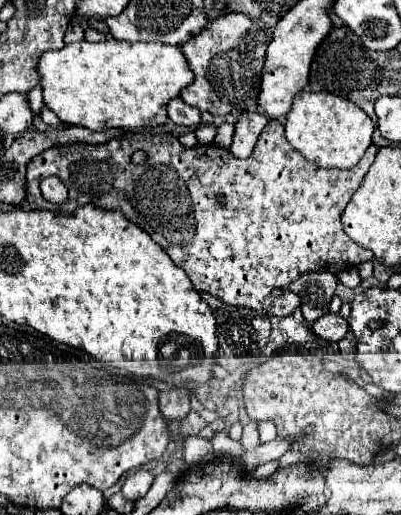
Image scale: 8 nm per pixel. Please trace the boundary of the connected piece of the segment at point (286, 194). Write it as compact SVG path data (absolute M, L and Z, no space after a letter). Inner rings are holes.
M268 121L266 129L260 133L254 153L242 161L232 157L232 153L216 143L196 145L186 149L176 135L150 135L150 133L130 133L114 137L106 143L70 143L52 147L36 155L28 163L28 205L30 209L48 209L54 213L72 213L76 207L94 203L100 209L120 211L128 221L144 229L168 255L172 261L186 271L190 281L200 293L210 293L228 305L250 307L264 317L270 313L276 317L290 315L300 307L300 297L288 291L288 285L300 277L304 271L326 269L330 273L340 273L362 261L370 261L374 255L356 245L344 231L342 213L360 187L364 175L368 173L374 157L378 153L376 145L370 145L366 155L352 169L322 169L306 161L284 137L284 125L280 121ZM142 149L148 155L144 165L134 165L130 161L132 153ZM56 175L68 187L68 201L62 205L48 203L40 193L40 181ZM224 193L224 207L216 201L216 195ZM272 289L282 289L280 297L270 297Z

